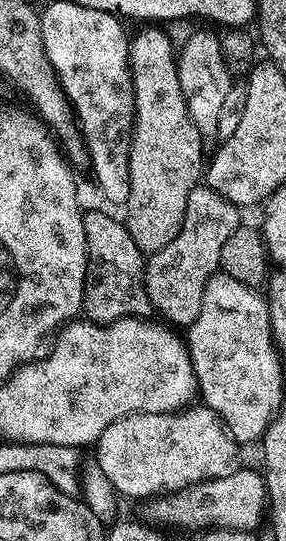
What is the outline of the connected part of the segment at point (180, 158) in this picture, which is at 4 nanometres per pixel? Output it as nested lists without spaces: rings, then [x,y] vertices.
[[[145,26],[129,41],[129,77],[133,83],[133,129],[129,134],[131,194],[123,205],[123,223],[143,254],[163,250],[179,234],[187,198],[203,180],[201,131],[191,122],[189,102],[179,86],[175,44],[161,26]]]

